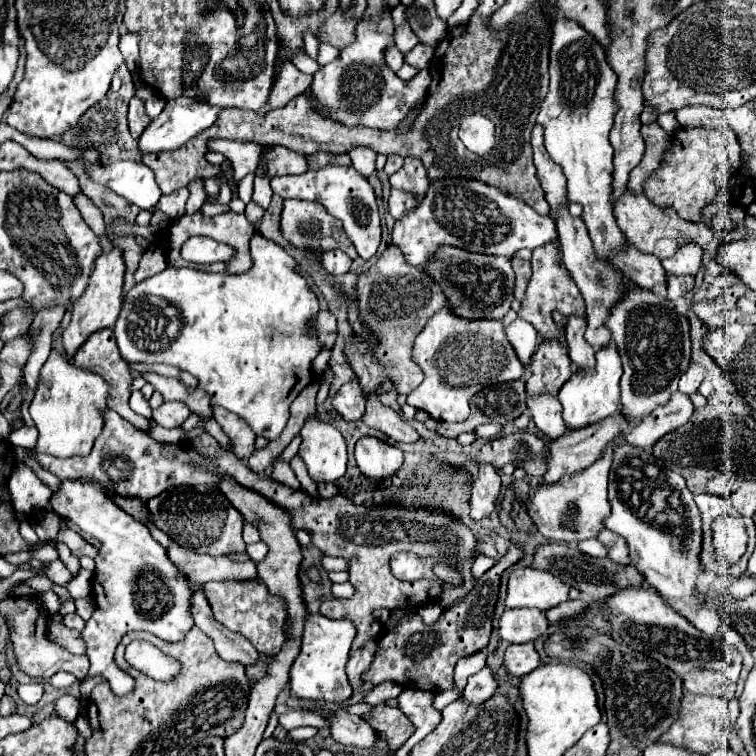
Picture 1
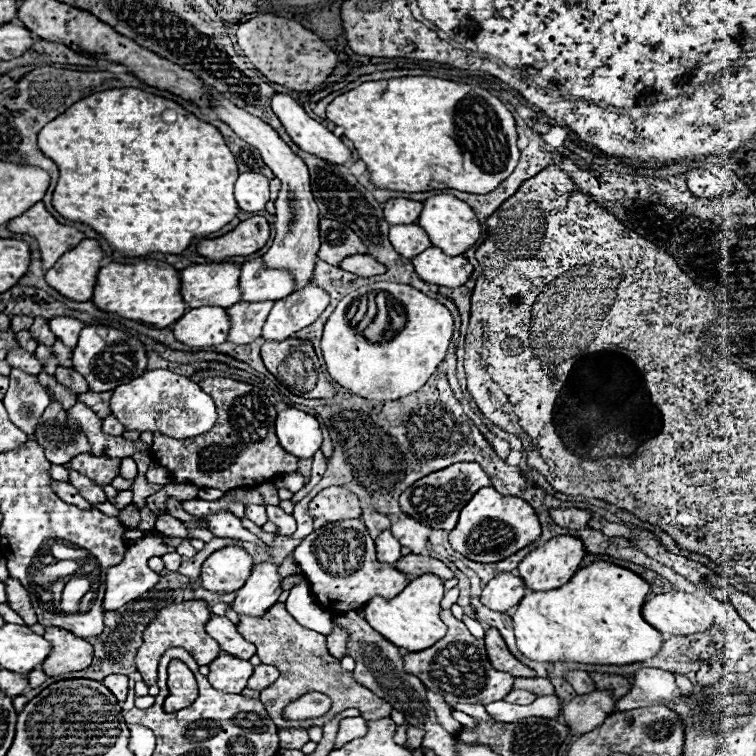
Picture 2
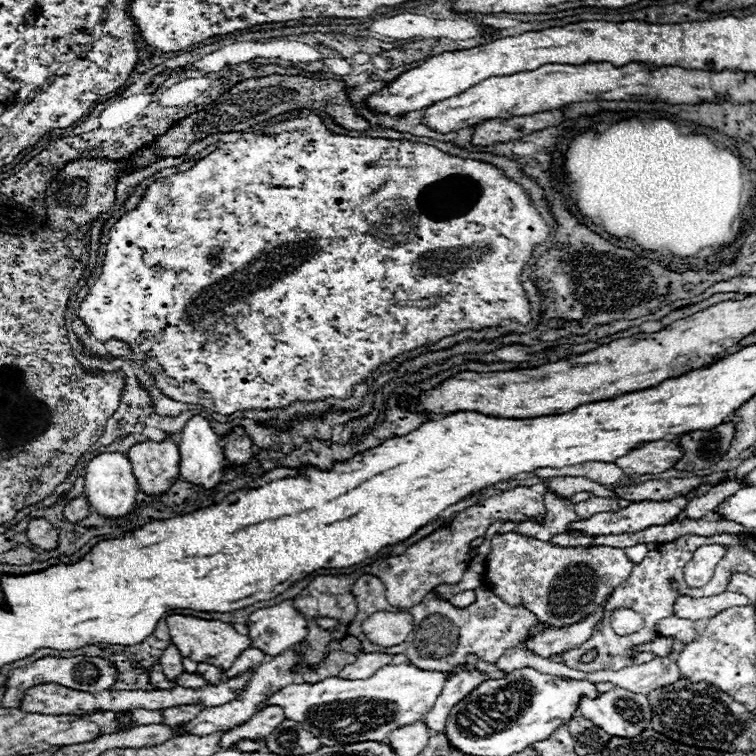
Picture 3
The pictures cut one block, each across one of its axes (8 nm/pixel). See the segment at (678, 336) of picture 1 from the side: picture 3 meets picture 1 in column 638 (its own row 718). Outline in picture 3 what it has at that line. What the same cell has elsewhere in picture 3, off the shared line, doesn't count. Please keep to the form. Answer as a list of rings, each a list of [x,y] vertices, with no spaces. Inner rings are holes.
[[[388,664],[376,670],[368,680],[332,676],[316,684],[290,684],[272,694],[268,704],[282,706],[284,716],[304,724],[322,746],[356,744],[364,740],[384,742],[392,730],[422,720],[436,702],[444,682],[444,672],[420,670],[412,664]]]

